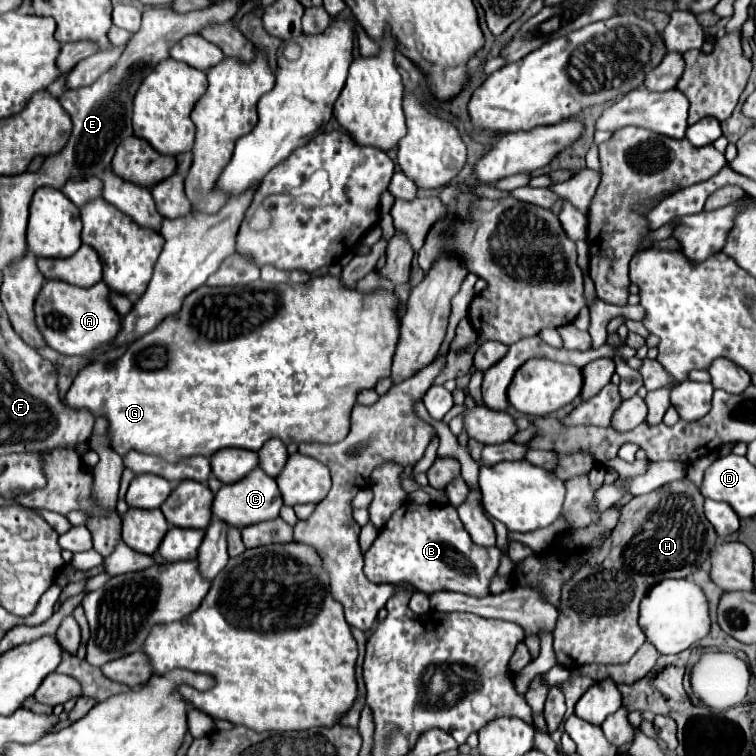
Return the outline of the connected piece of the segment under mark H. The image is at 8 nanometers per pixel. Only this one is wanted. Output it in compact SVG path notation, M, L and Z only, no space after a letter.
M682 478L636 496L620 508L620 520L608 540L586 558L580 556L576 574L562 586L554 628L554 652L560 666L624 664L638 652L646 642L638 624L640 600L662 576L692 576L710 558L710 546L720 540L704 516L702 504L700 490Z

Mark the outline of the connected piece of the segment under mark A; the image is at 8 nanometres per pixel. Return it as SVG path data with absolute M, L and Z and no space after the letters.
M46 280L34 302L36 326L40 328L44 342L66 356L84 356L92 348L112 342L120 330L120 316L110 308L108 292L110 288L104 282L80 288L62 280Z

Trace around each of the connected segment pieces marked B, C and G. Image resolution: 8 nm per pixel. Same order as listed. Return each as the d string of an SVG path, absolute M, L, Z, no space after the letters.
M414 502L400 506L390 520L384 524L384 528L378 532L378 538L370 546L370 550L364 554L364 574L374 584L398 584L398 582L410 582L418 590L432 594L436 590L456 590L470 596L486 596L488 584L492 574L498 570L500 564L500 548L480 548L472 542L468 536L464 524L458 518L456 508L448 506L436 506L436 504L424 504L416 506Z
M254 468L244 480L230 484L230 486L226 484L216 492L214 504L212 504L212 514L220 516L230 526L242 528L242 526L248 526L248 524L256 524L256 522L262 522L262 520L276 518L280 508L282 508L282 496L280 496L276 480L270 478L268 474L264 474L264 470Z
M322 276L312 278L308 284L302 284L300 288L292 288L288 284L264 284L262 280L256 280L256 284L250 286L226 286L226 288L210 288L200 286L192 294L188 294L182 302L180 312L174 316L166 316L152 332L136 340L128 346L128 350L116 358L114 362L90 362L84 366L78 376L74 378L70 390L66 392L64 404L74 410L88 410L94 418L106 418L108 420L108 442L110 448L118 456L126 456L130 450L158 456L166 462L178 462L188 456L206 456L210 458L214 452L222 448L244 448L258 452L266 440L280 438L284 444L290 442L320 442L320 444L334 444L336 440L342 440L348 434L350 424L350 412L356 404L356 394L362 388L374 388L376 382L390 374L392 356L396 350L396 342L400 336L400 326L396 318L396 306L398 300L394 294L388 292L374 292L374 294L360 294L358 290L348 290L340 284L334 276Z

